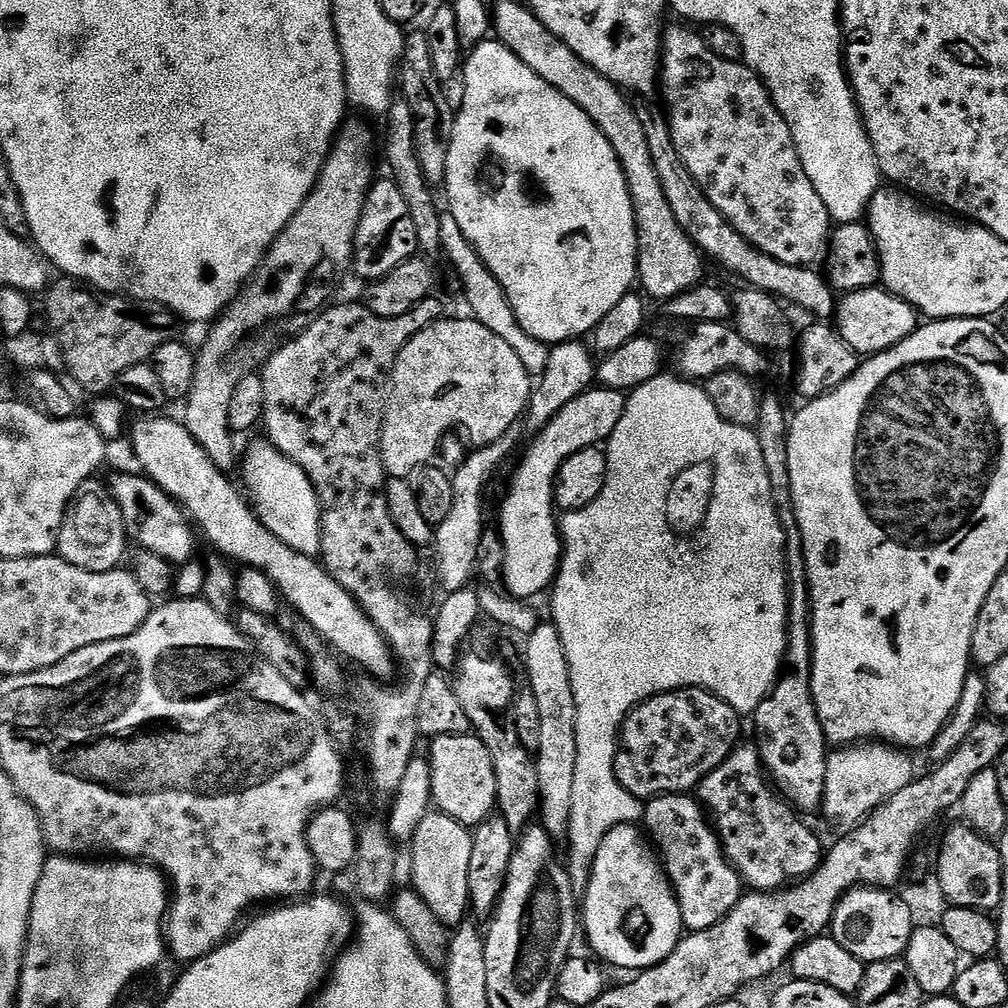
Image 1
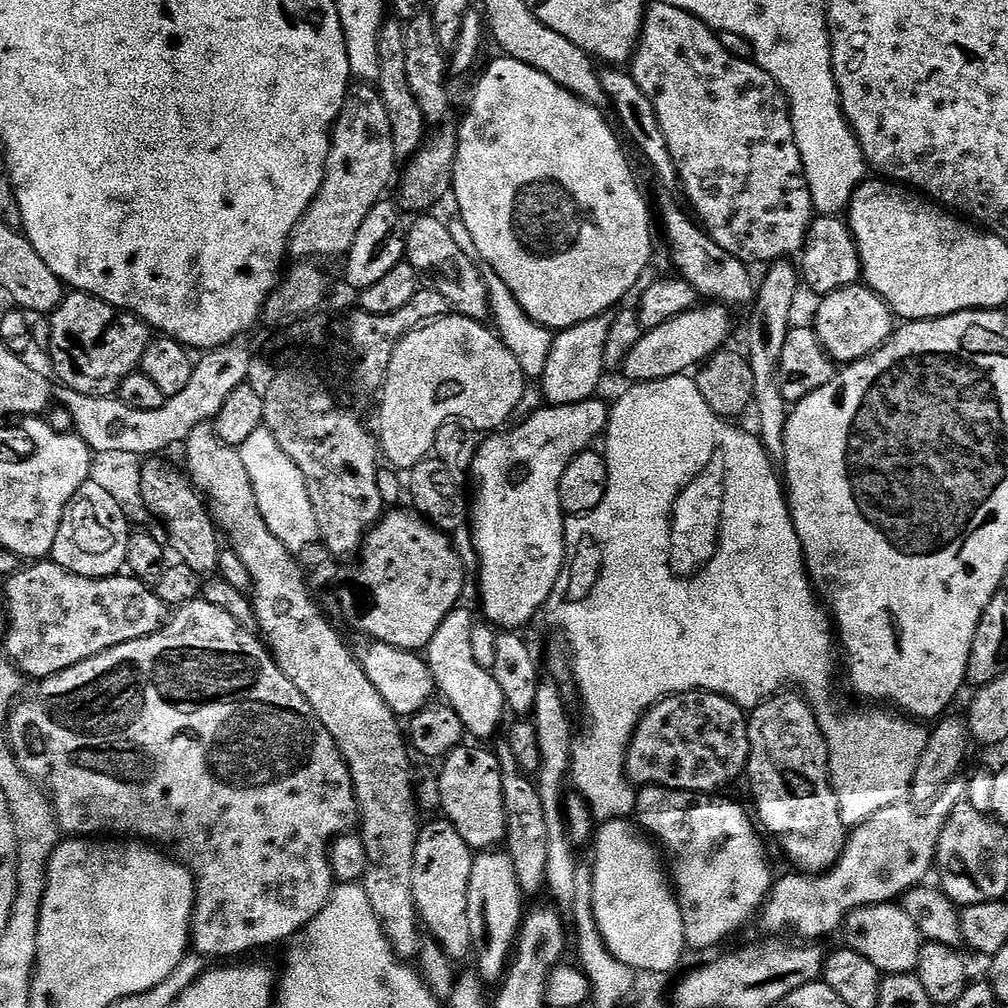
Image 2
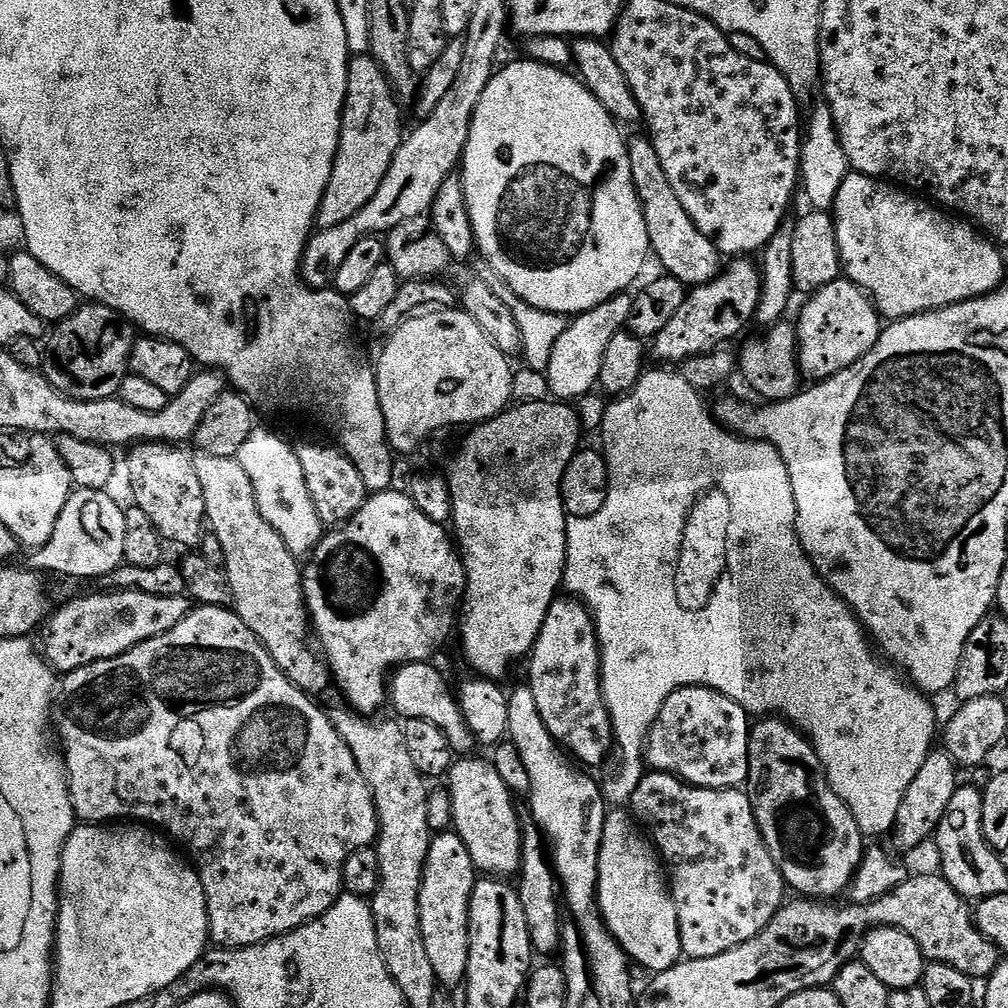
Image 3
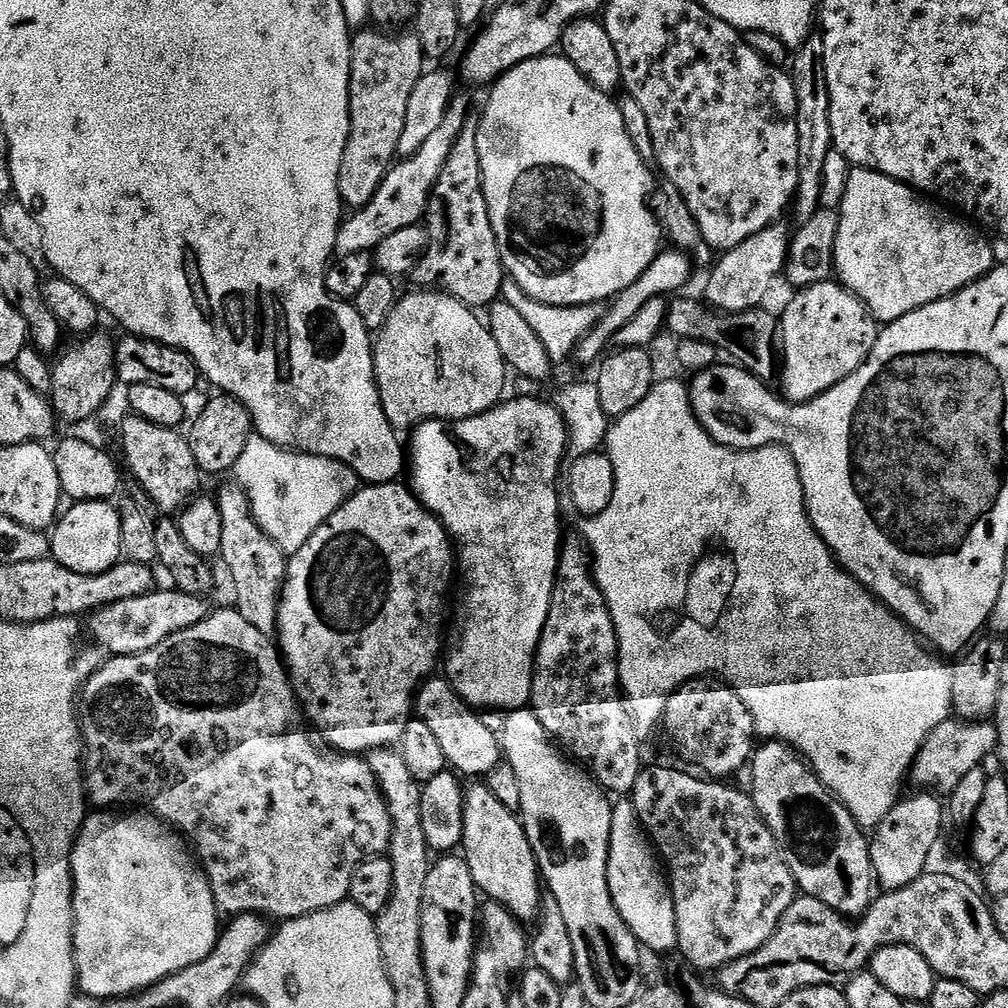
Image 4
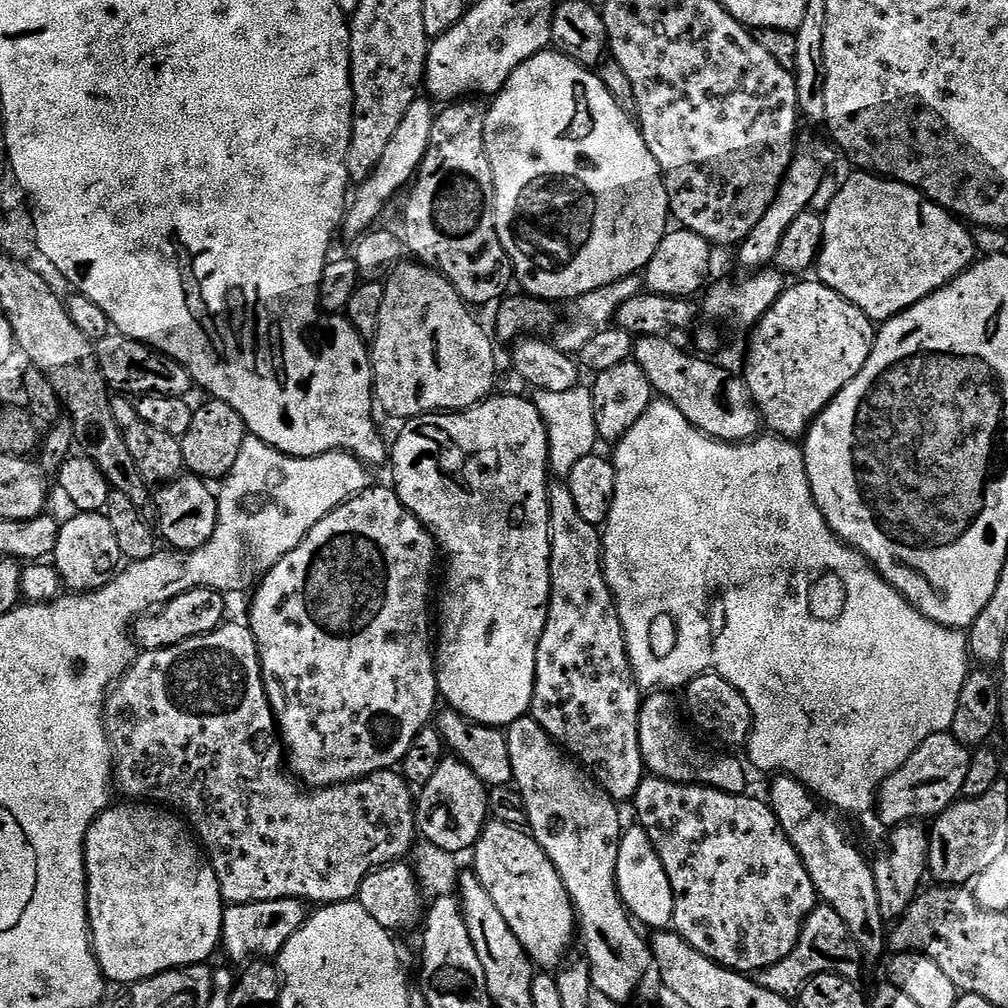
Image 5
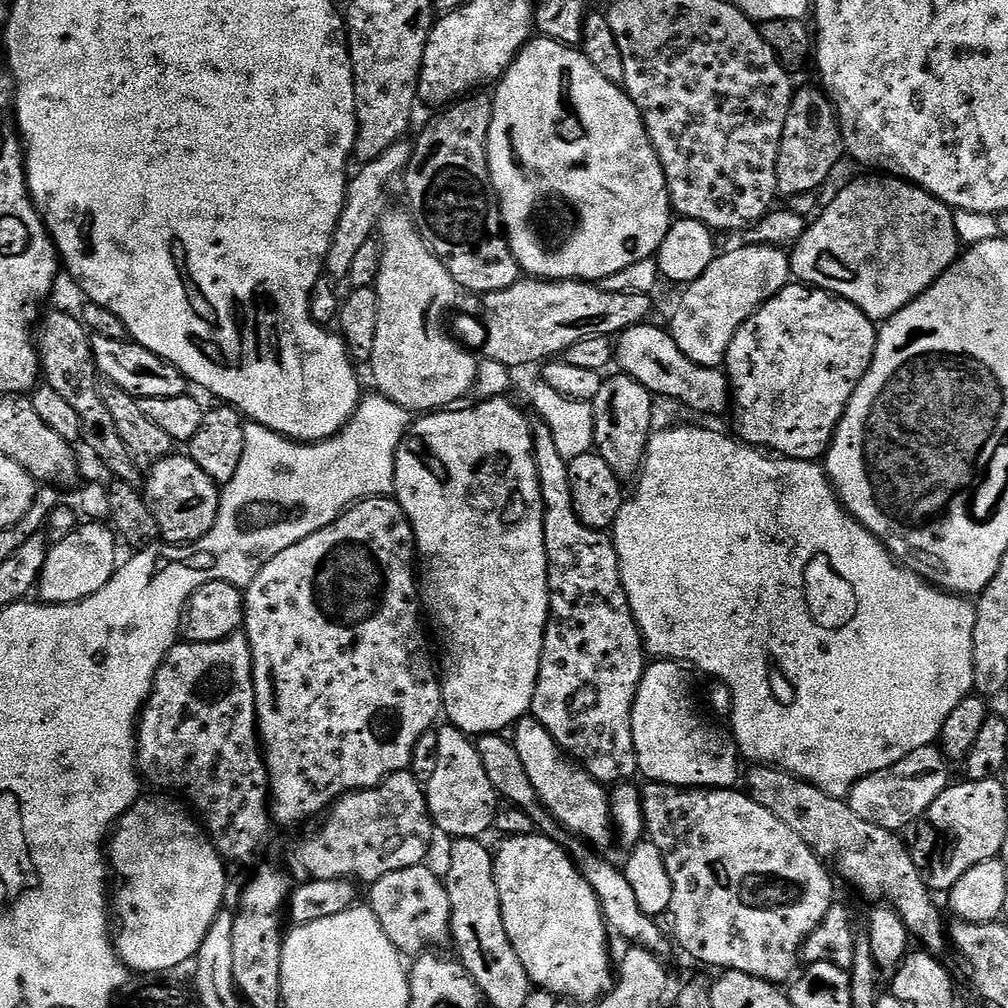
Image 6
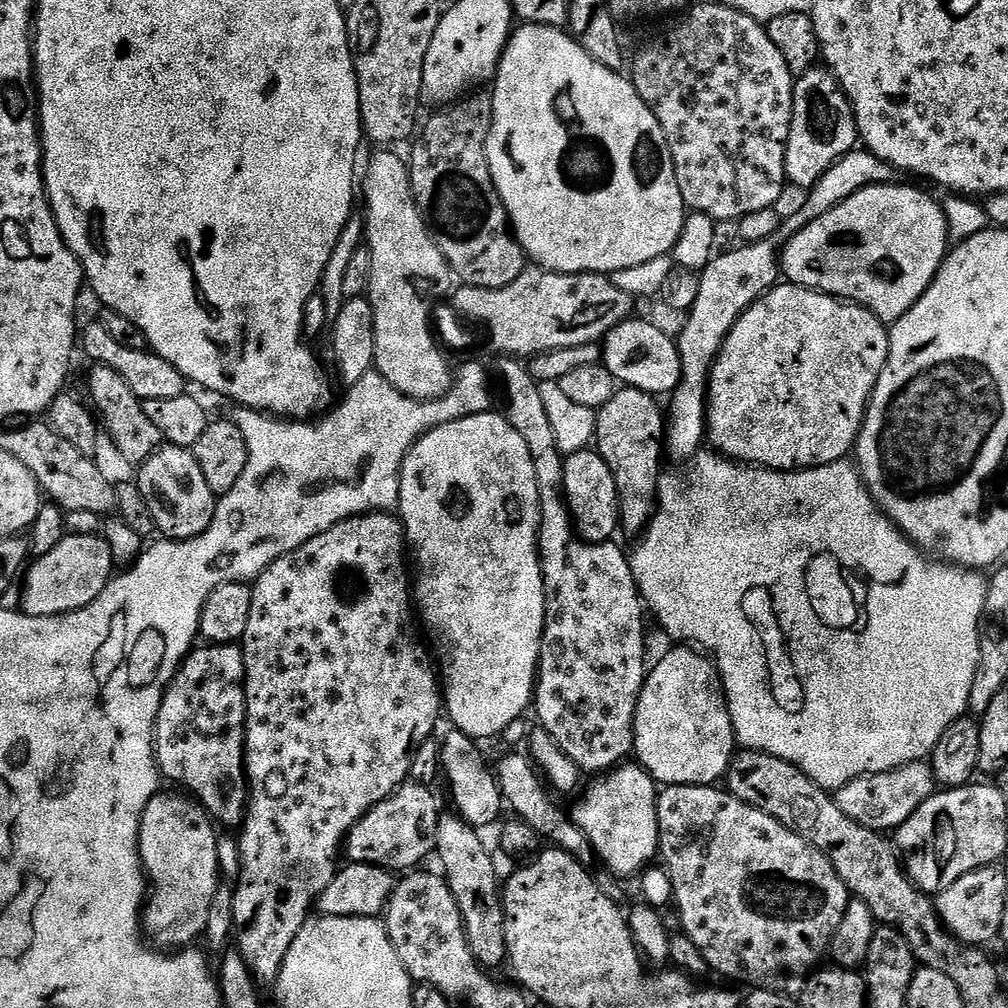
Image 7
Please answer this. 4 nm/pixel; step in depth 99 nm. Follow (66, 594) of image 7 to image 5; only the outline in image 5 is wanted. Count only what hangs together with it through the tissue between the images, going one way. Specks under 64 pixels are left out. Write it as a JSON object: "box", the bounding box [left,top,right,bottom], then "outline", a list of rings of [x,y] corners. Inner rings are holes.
{"box":[54,512,121,594],"outline":[[[81,512],[72,514],[68,521],[65,519],[61,523],[54,567],[60,573],[65,589],[76,594],[95,592],[112,581],[121,564],[118,541],[114,539],[114,530],[104,515],[99,512]]]}

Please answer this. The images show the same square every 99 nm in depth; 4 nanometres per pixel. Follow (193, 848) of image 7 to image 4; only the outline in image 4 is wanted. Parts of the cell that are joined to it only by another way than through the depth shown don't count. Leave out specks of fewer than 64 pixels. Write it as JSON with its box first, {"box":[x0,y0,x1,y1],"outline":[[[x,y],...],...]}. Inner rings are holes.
{"box":[72,810,222,1002],"outline":[[[96,810],[93,813],[80,827],[76,845],[72,848],[72,945],[79,991],[83,995],[85,992],[86,995],[93,996],[97,1002],[103,1002],[143,992],[170,974],[186,970],[186,966],[194,966],[194,962],[202,962],[215,950],[222,924],[218,919],[216,899],[204,869],[194,859],[189,845],[171,824],[165,824],[147,810]]]}

